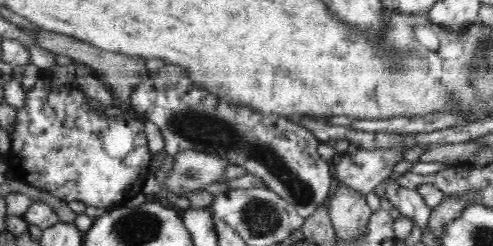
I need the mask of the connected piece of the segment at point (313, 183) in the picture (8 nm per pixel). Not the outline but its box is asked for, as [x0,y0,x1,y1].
[129,63,333,218]

